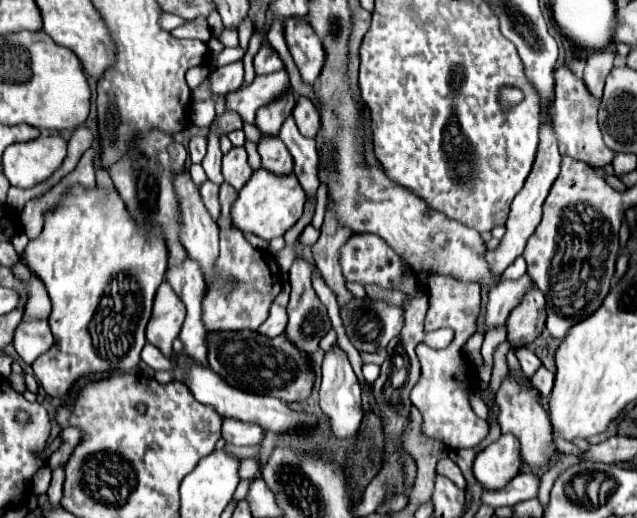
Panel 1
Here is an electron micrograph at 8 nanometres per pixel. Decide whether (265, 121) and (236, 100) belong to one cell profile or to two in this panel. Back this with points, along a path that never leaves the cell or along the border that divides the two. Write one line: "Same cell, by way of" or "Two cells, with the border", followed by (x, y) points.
Two cells, with the border (255, 125), (255, 116), (259, 108), (282, 98), (284, 95), (287, 95), (287, 92), (291, 91)

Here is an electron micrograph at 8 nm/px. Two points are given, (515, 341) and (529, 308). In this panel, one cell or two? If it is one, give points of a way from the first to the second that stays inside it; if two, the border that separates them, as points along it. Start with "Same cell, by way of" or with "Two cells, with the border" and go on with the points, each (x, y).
Same cell, by way of (520, 330)

